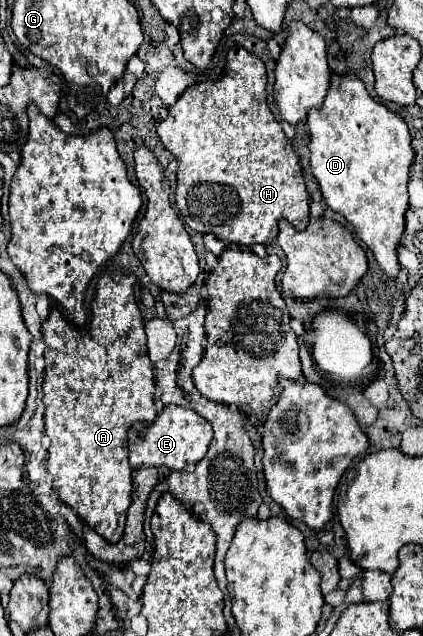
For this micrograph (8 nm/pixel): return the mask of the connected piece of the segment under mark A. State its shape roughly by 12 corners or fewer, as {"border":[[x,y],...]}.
{"border":[[135,276],[43,322],[53,492],[115,544],[155,422]]}

